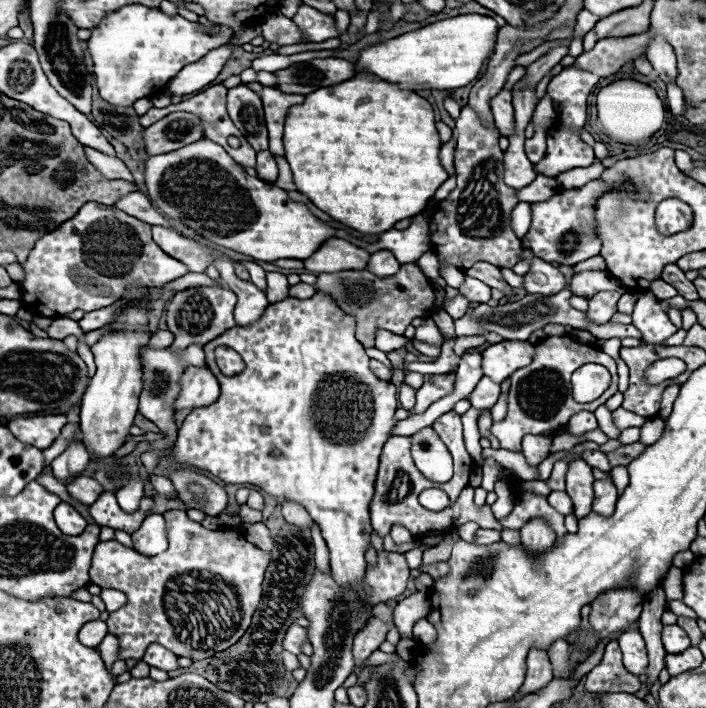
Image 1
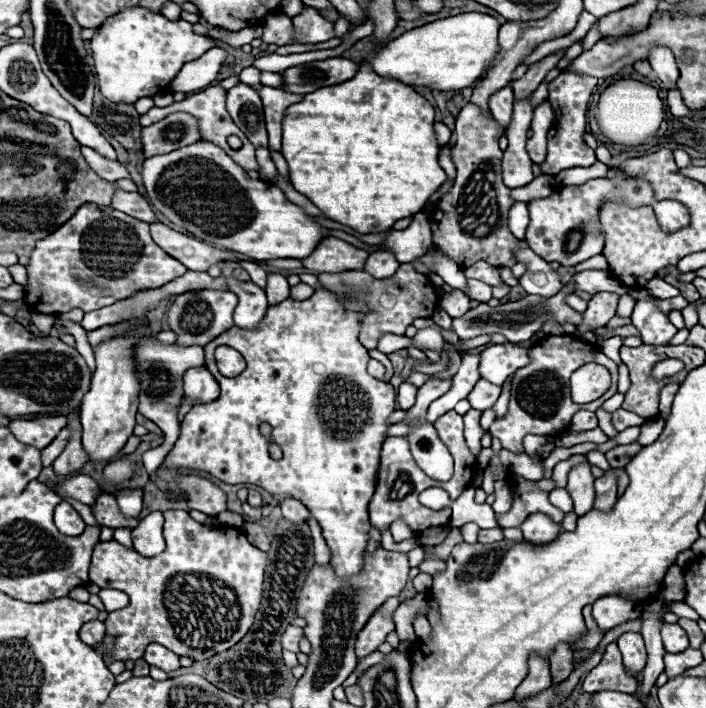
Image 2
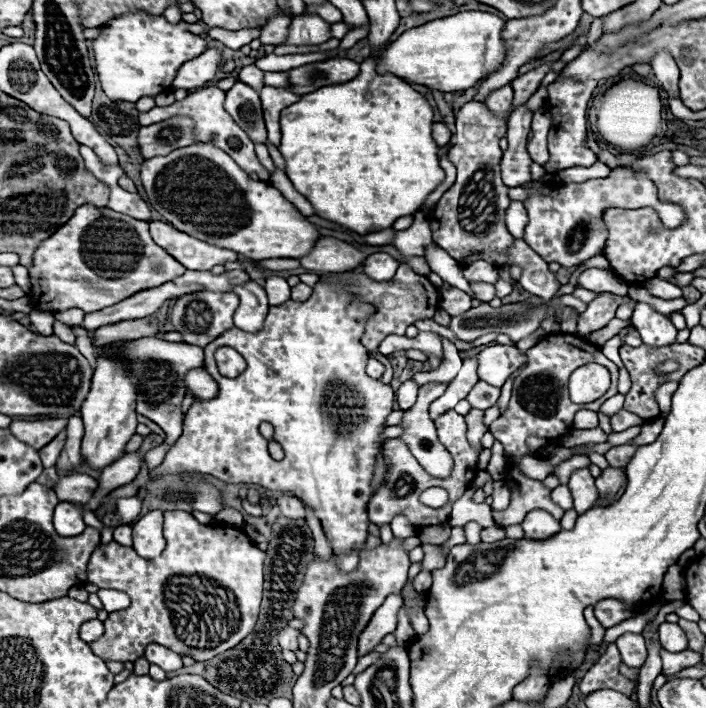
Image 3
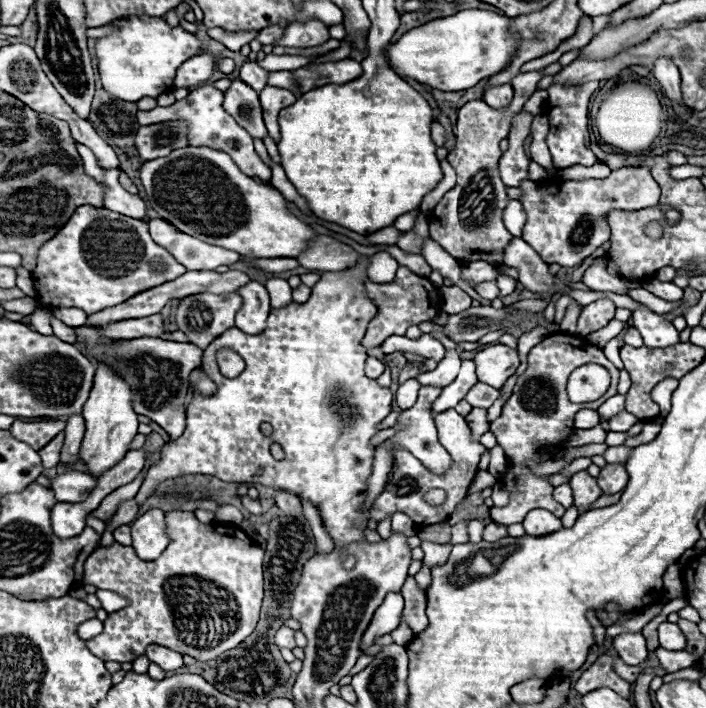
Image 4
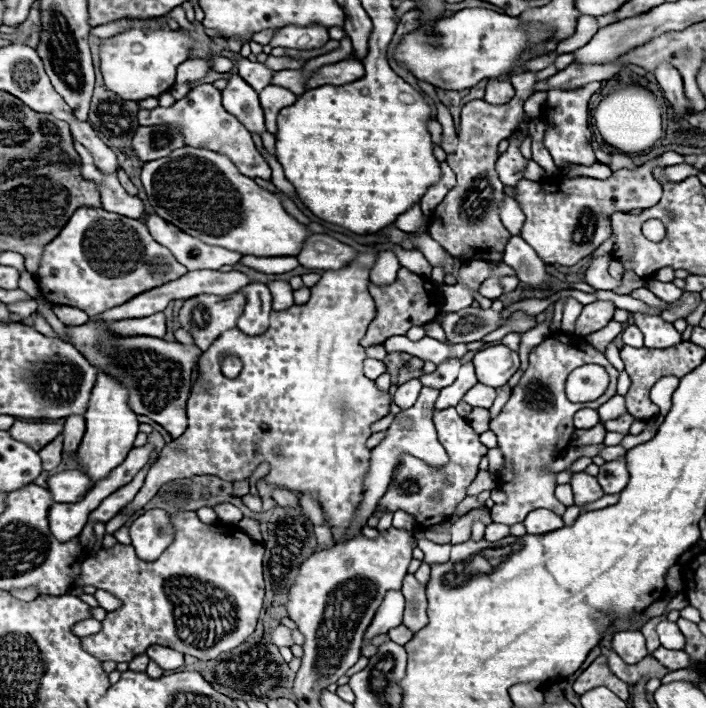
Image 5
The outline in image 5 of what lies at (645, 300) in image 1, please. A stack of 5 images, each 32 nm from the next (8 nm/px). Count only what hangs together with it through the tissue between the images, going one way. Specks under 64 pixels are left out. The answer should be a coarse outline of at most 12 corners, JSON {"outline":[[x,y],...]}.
{"outline":[[634,314],[646,348],[670,348],[682,334],[660,316]]}

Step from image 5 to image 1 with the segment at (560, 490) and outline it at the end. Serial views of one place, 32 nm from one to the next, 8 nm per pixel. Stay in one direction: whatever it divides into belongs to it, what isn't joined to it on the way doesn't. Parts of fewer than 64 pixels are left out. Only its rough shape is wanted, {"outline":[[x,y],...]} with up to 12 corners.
{"outline":[[550,492],[548,502],[560,514],[572,514],[572,500],[568,494]]}

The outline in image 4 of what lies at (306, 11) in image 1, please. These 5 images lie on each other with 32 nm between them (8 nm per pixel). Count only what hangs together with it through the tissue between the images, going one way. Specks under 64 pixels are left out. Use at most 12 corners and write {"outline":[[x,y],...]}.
{"outline":[[320,20],[288,24],[272,46],[312,48],[330,40]]}

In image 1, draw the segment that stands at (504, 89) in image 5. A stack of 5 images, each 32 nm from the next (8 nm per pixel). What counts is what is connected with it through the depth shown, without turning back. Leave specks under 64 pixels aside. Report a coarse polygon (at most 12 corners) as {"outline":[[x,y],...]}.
{"outline":[[500,90],[490,102],[502,136],[512,134],[512,92]]}

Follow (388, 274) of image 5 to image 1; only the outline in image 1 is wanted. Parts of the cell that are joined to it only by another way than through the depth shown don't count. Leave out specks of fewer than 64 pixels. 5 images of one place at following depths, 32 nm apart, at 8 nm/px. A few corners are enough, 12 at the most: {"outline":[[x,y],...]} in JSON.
{"outline":[[388,250],[374,252],[366,270],[378,278],[394,276],[400,268]]}

